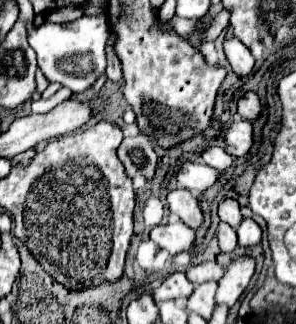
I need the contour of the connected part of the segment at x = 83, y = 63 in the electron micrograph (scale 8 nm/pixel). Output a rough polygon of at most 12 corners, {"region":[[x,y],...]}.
{"region":[[106,16],[28,26],[50,82],[84,92],[106,74]]}

